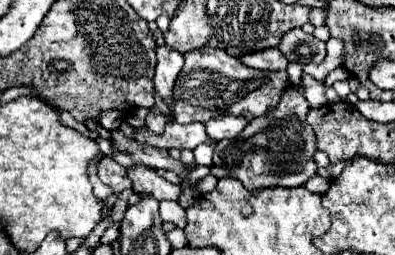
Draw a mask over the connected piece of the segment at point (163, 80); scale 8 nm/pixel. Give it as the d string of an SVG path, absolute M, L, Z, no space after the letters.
M159 46L157 48L157 68L155 68L155 92L169 104L173 106L173 84L177 74L183 68L183 54L169 48L169 46Z

